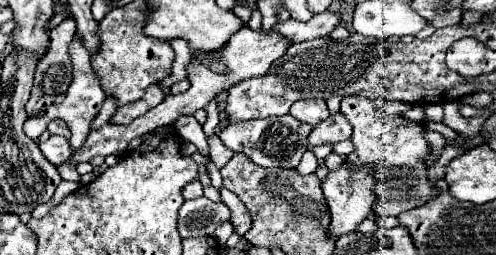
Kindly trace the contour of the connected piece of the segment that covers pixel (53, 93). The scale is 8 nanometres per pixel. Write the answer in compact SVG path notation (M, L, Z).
M67 16L59 26L51 30L51 48L47 58L37 64L35 84L27 102L27 114L35 116L49 106L59 94L65 94L71 84L71 56L69 44L75 36L75 18Z

